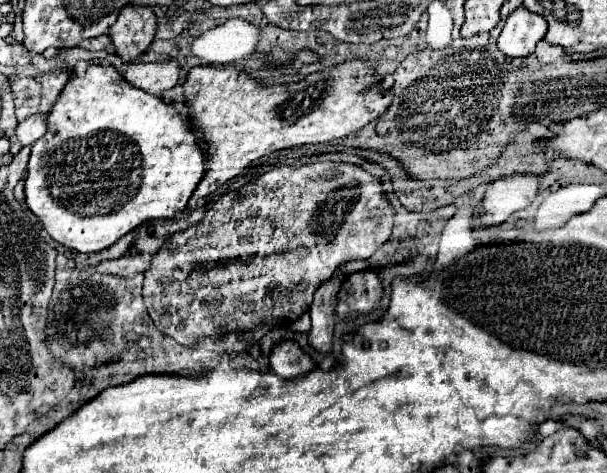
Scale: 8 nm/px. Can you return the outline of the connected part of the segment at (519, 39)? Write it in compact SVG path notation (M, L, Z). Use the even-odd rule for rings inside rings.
M521 6L509 14L503 32L497 40L497 46L503 54L511 58L525 58L535 52L535 46L539 40L543 40L545 32L547 32L545 18Z

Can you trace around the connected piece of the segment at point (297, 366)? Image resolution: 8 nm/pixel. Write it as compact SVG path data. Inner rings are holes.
M281 342L271 352L271 370L283 380L295 380L315 368L315 362L295 344Z

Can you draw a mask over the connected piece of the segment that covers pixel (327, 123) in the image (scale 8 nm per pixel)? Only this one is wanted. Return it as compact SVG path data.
M353 58L337 66L321 68L295 86L281 88L257 82L247 74L245 66L193 68L183 84L183 92L191 108L191 120L195 124L199 120L195 134L205 142L209 170L191 196L187 210L195 210L197 200L215 192L265 154L345 138L383 116L385 108L393 102L393 92L381 88L381 80L375 78L375 68L377 64L371 60Z

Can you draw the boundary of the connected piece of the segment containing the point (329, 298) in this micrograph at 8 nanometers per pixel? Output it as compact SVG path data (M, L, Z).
M347 260L337 268L335 276L319 286L315 292L313 304L309 308L311 316L311 330L309 330L309 344L317 352L331 352L333 348L333 330L335 330L335 302L337 292L341 288L341 282L347 278L345 270Z

